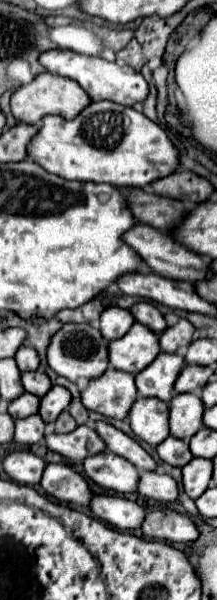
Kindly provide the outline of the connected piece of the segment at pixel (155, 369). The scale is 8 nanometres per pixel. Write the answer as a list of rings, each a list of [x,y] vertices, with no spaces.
[[[160,352],[150,366],[146,366],[138,376],[134,376],[136,388],[140,396],[156,396],[168,402],[174,394],[172,386],[178,372],[184,366],[184,358],[178,354],[164,354]]]

